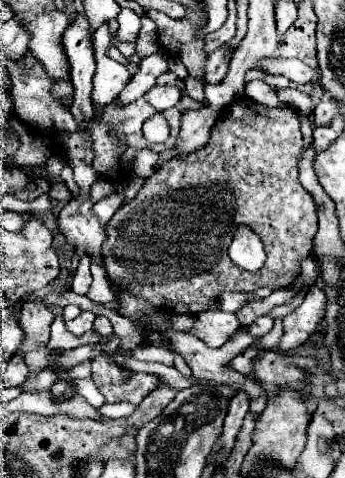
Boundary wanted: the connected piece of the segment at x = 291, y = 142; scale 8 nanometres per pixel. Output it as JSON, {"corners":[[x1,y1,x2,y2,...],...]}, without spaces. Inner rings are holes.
{"corners":[[249,97,243,99,243,113,223,113,217,123,211,129,211,139,205,147,187,153,187,155,179,155,175,159,169,159,167,163,163,163,163,167,151,175,143,189,137,193,137,197,123,205,109,221,107,227,107,243,103,243,103,259,105,259,105,267,107,273,111,275,111,279,115,279,115,283,123,283,123,287,127,287,127,291,135,291,135,295,143,295,145,299,151,299,151,303,167,303,169,309,173,309,175,313,201,313,203,309,207,309,209,305,215,303,217,295,221,295,223,291,253,291,257,287,271,287,271,289,281,289,289,283,293,283,299,277,301,271,301,261,305,257,309,257,311,247,313,247,313,237,317,231,317,215,315,215,315,203,311,199,311,195,307,191,303,191,303,185,297,179,297,161,303,149,303,135,301,135,301,123,299,123,299,115,289,109,289,107,267,107,261,105],[239,225,249,225,263,241,265,245,265,253,267,253,267,261,265,265,255,271,255,273,247,273,241,267,237,267,235,263,231,263,229,255,227,255,227,247,231,245,231,233,235,233,235,229]]}

